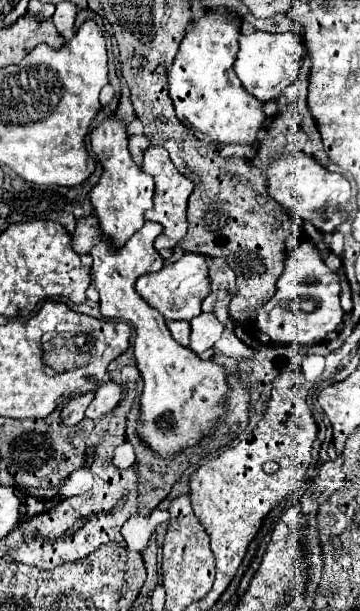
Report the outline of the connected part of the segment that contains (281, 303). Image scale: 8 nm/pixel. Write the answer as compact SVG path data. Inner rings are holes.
M304 238L298 244L298 248L286 256L284 272L278 278L278 290L274 298L264 306L264 310L256 314L254 320L254 326L260 332L268 334L272 342L280 342L280 344L298 342L310 346L322 342L326 334L334 332L340 326L344 316L344 310L340 306L342 286L336 272L326 266L324 254L326 252L312 238ZM310 298L314 298L314 302L294 302L294 300L310 300Z

